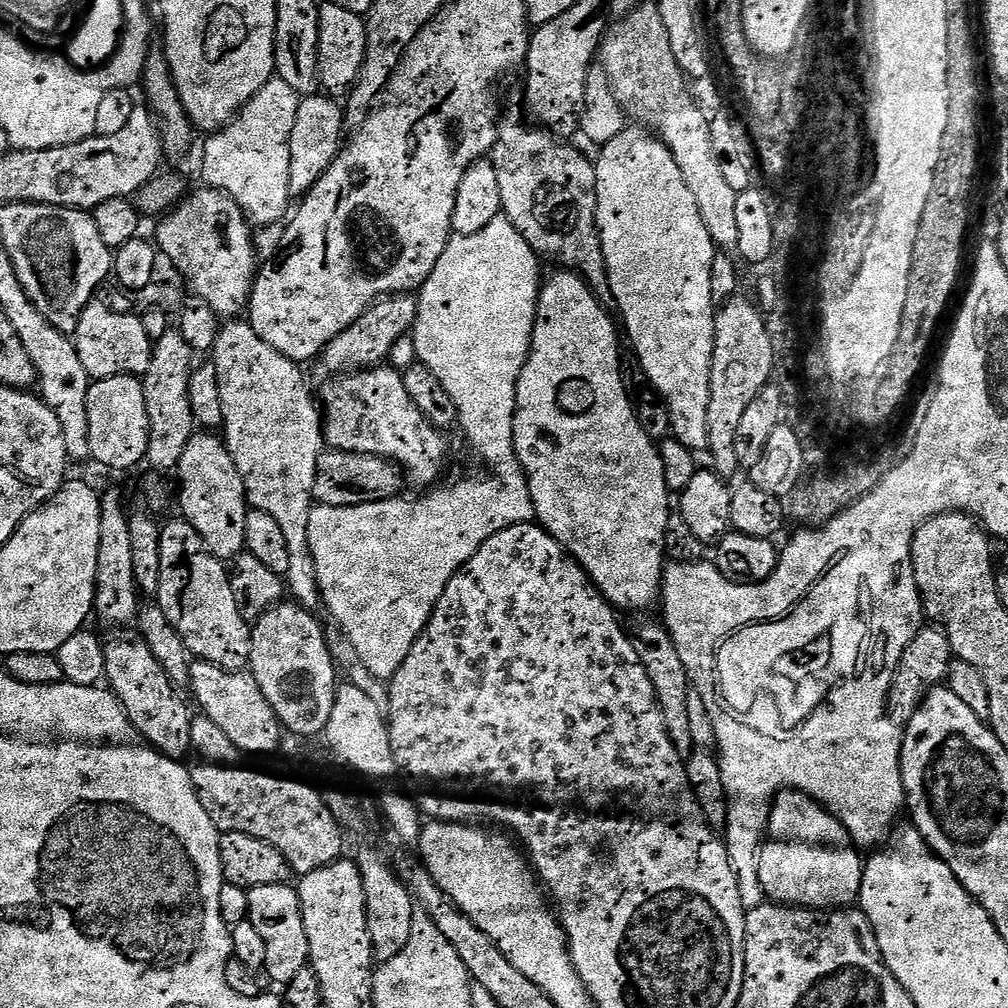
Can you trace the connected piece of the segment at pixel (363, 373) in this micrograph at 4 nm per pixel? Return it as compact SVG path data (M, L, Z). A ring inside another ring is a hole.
M377 366L369 368L367 370L361 370L359 372L353 372L351 374L341 375L339 378L331 381L332 385L324 392L324 404L322 400L322 431L324 433L324 442L329 449L337 448L343 452L357 452L358 454L374 454L375 456L381 456L387 460L394 460L404 470L407 483L412 484L416 490L428 490L433 487L441 479L440 475L444 472L444 463L448 460L448 440L441 429L436 428L428 421L422 414L422 410L418 410L418 406L414 406L414 402L410 398L410 394L406 394L406 386L404 385L403 375L397 369L391 366Z

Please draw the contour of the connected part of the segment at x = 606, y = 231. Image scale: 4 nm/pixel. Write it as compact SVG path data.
M640 126L625 127L618 138L599 149L600 157L595 157L596 166L596 221L602 238L602 250L608 267L608 281L612 291L614 304L620 307L624 315L624 324L628 327L628 336L632 339L632 348L640 359L640 368L648 375L647 383L659 392L660 399L666 402L668 413L672 419L671 435L693 450L704 450L708 447L708 431L706 430L706 410L710 406L710 370L714 354L714 338L716 337L717 309L710 294L710 266L712 259L718 254L710 234L706 230L706 222L702 222L702 214L698 210L698 202L694 202L694 194L686 186L686 178L682 178L682 170L678 170L678 162L674 162L674 154L661 142L660 137Z

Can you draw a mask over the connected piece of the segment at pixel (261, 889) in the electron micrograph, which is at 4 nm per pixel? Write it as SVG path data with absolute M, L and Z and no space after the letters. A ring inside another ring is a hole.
M291 883L274 886L254 886L248 889L250 910L248 921L258 929L266 942L266 962L263 971L279 986L286 986L298 970L309 967L306 926L302 922L302 906L299 891Z

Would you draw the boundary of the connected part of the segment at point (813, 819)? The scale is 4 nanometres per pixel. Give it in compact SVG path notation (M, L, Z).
M779 792L772 802L767 835L771 839L760 849L758 878L769 901L821 910L843 910L857 903L865 861L840 819L823 804L804 792Z

